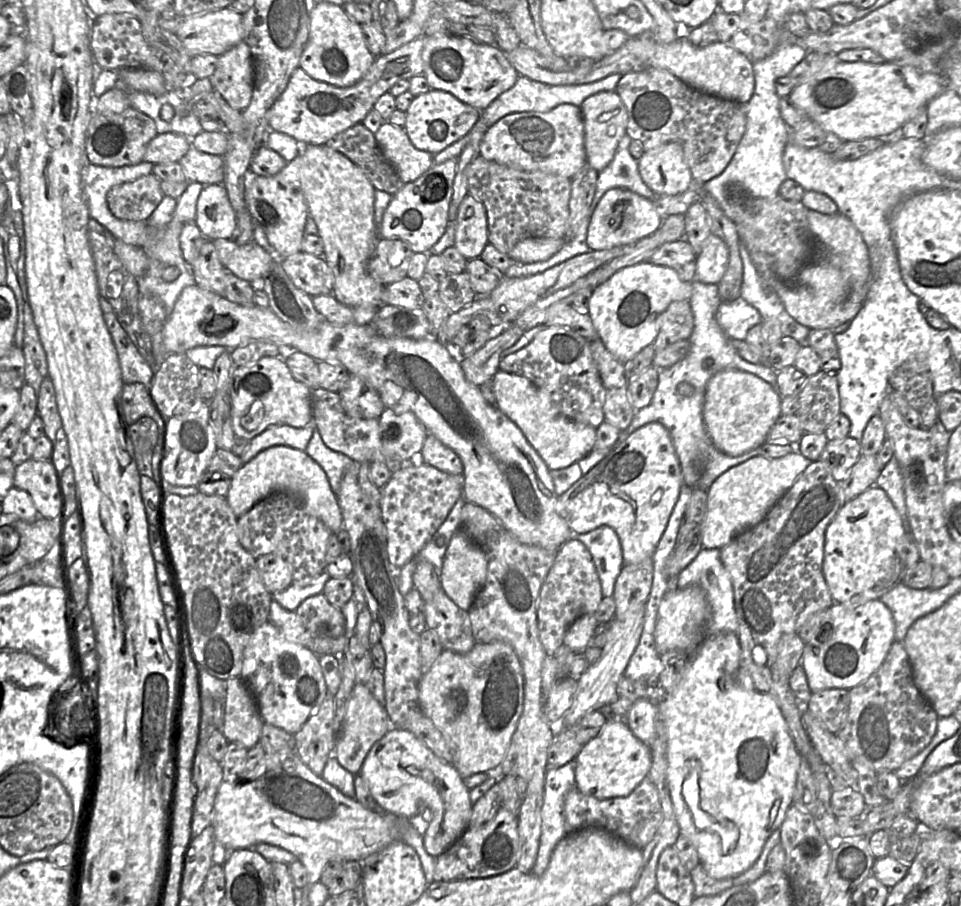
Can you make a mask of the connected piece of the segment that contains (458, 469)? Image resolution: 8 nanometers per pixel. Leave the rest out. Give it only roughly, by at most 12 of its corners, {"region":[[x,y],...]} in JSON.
{"region":[[431,433],[418,461],[463,476],[460,457]]}

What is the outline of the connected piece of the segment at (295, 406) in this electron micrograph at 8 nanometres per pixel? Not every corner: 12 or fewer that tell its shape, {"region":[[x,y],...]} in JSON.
{"region":[[284,359],[231,375],[232,428],[313,424],[312,390]]}

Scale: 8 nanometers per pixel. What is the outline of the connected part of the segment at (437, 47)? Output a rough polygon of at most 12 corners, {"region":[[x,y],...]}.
{"region":[[421,37],[424,76],[480,111],[519,77],[496,45]]}

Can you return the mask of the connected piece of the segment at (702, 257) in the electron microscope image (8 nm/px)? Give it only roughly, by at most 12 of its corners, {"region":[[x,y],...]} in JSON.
{"region":[[711,234],[697,255],[695,280],[717,284],[729,249]]}

